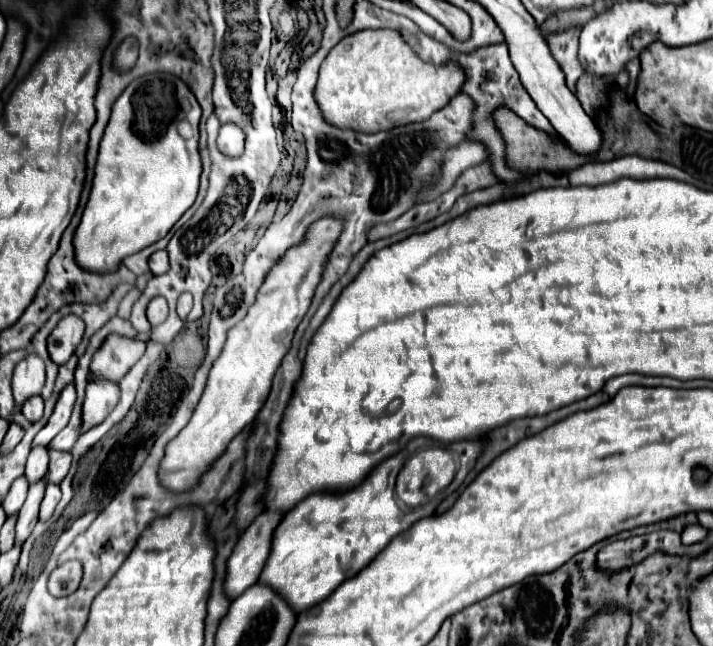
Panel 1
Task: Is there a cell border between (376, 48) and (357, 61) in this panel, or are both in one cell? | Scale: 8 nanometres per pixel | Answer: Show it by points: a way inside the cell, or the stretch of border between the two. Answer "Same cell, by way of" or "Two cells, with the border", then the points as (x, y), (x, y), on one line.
Same cell, by way of (367, 59)

